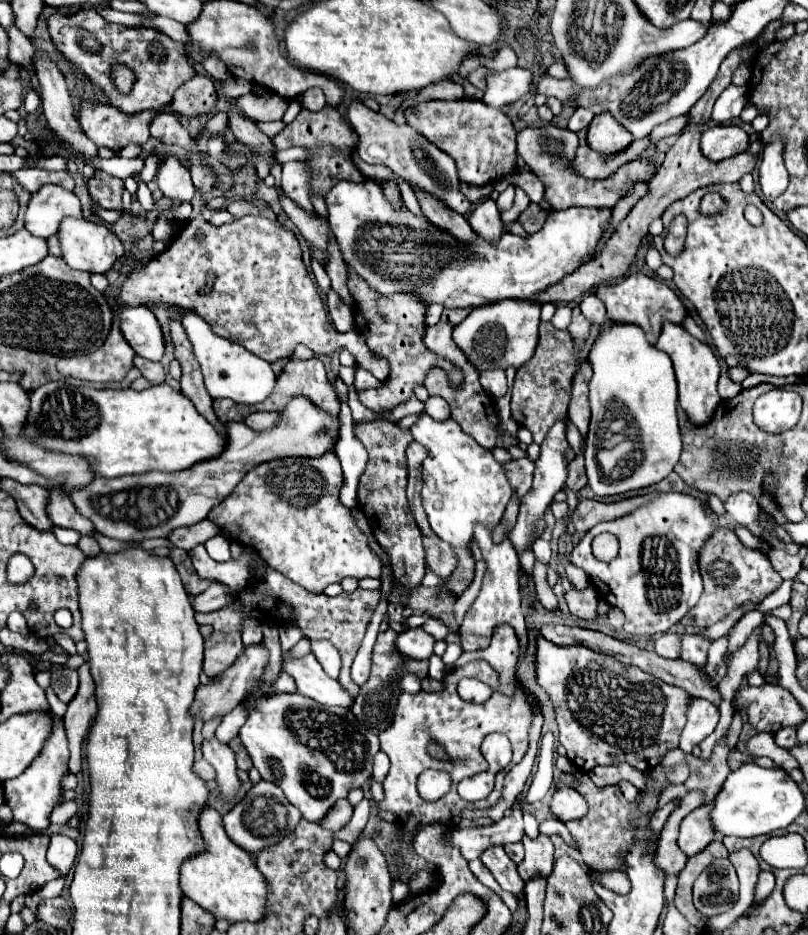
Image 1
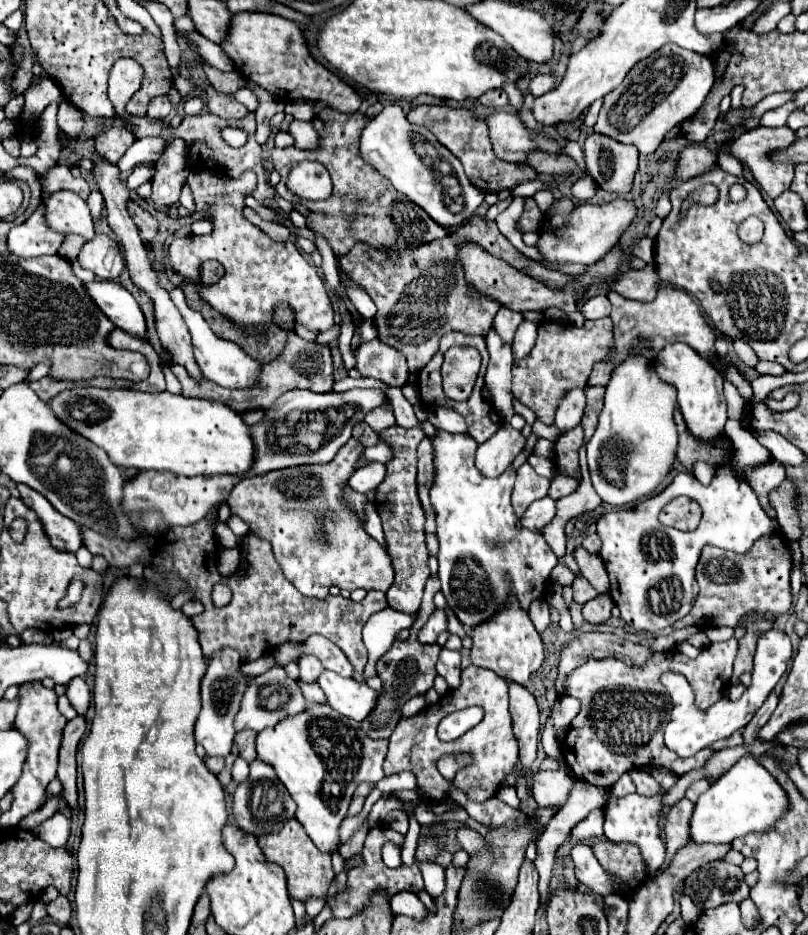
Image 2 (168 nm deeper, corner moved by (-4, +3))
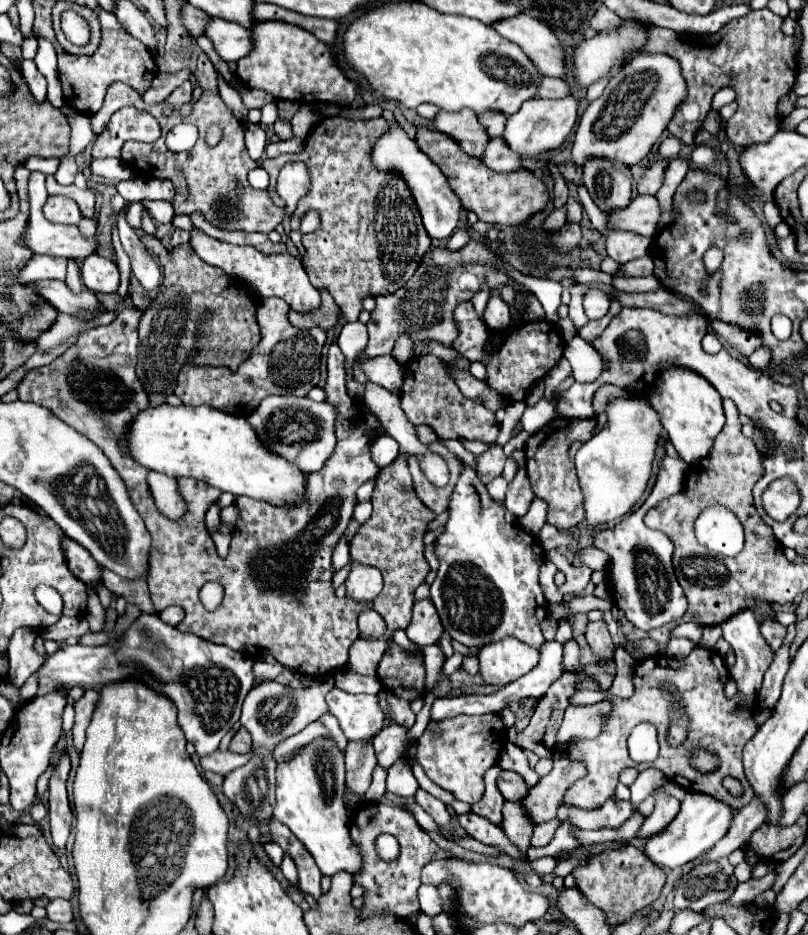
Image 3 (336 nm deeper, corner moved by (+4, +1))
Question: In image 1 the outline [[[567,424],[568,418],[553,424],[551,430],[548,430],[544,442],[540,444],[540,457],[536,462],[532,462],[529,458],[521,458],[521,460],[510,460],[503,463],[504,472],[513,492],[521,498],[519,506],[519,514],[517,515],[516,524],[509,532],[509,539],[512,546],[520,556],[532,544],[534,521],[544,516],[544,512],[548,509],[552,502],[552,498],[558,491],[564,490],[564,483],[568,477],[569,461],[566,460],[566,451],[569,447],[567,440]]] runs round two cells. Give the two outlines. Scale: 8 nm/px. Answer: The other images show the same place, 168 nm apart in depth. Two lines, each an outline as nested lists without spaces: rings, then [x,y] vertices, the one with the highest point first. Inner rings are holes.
[[[568,418],[558,421],[553,424],[551,430],[548,430],[544,442],[540,444],[540,457],[535,462],[535,468],[533,473],[532,487],[530,487],[528,494],[521,498],[519,506],[519,514],[517,515],[516,524],[509,532],[509,539],[512,542],[512,546],[516,550],[518,556],[520,556],[528,547],[532,544],[534,521],[539,517],[544,516],[544,512],[548,509],[552,502],[552,498],[558,491],[564,490],[564,483],[568,477],[568,465],[569,461],[566,460],[566,451],[569,447],[567,440],[567,424],[569,424]]]
[[[521,458],[521,460],[505,462],[503,466],[513,492],[516,492],[519,498],[524,498],[524,495],[528,494],[532,487],[535,462],[529,458]]]

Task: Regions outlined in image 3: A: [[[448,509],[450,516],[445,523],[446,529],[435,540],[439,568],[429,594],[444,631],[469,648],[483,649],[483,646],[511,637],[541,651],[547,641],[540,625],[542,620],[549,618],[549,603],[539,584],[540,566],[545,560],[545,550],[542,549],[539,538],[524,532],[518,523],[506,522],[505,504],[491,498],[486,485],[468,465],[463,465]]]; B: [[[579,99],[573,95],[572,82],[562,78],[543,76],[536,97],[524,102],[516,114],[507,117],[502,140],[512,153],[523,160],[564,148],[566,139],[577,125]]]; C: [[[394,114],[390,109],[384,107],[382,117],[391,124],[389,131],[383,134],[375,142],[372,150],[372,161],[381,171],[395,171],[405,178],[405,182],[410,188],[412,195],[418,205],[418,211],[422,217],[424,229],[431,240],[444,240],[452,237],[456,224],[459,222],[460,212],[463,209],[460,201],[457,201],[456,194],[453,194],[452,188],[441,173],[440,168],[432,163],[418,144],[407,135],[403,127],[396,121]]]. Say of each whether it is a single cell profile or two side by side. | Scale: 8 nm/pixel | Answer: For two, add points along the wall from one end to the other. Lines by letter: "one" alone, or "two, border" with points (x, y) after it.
A: one
B: two, border (572, 95), (560, 98), (536, 97)
C: one

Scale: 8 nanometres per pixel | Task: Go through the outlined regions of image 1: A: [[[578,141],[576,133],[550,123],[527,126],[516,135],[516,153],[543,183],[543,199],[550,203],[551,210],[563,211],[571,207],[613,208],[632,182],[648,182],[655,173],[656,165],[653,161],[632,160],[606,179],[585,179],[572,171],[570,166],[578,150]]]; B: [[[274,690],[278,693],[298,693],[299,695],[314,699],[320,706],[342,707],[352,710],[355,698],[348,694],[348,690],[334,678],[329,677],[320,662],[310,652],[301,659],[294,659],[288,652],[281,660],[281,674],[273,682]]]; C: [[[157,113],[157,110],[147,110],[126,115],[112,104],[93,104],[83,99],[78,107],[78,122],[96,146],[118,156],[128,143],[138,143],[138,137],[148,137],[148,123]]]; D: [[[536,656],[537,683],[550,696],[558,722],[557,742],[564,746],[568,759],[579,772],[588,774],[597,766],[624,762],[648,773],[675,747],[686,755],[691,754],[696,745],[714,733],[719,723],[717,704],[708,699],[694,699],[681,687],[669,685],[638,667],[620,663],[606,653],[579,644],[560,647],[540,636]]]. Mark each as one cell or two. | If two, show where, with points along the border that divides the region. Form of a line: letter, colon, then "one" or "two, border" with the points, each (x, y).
A: one
B: two, border (281, 672), (285, 671), (293, 679), (297, 691)
C: one
D: two, border (693, 698), (686, 710), (686, 719), (678, 735), (677, 747)

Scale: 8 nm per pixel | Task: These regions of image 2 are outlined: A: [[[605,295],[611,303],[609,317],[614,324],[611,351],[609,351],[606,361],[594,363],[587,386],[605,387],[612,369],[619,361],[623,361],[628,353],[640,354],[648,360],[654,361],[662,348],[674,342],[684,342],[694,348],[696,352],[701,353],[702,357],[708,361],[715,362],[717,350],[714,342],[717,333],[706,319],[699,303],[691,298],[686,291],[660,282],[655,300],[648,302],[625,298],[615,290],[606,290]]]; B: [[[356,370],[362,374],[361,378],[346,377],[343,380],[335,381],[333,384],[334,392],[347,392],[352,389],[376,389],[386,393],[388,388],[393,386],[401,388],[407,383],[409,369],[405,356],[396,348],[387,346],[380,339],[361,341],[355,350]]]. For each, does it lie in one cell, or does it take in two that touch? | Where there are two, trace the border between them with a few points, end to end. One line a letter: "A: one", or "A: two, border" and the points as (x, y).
A: one
B: two, border (362, 376), (375, 377), (392, 386)

